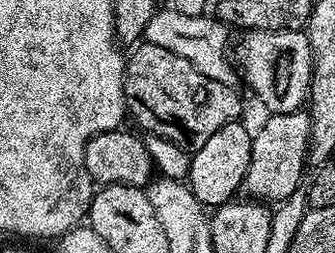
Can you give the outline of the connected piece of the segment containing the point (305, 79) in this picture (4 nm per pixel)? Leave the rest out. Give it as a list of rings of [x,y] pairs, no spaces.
[[[282,28],[276,32],[247,30],[242,36],[237,64],[241,76],[247,79],[248,86],[255,91],[256,98],[268,108],[266,111],[271,114],[300,111],[309,100],[313,71],[313,57],[306,31],[293,28]]]

